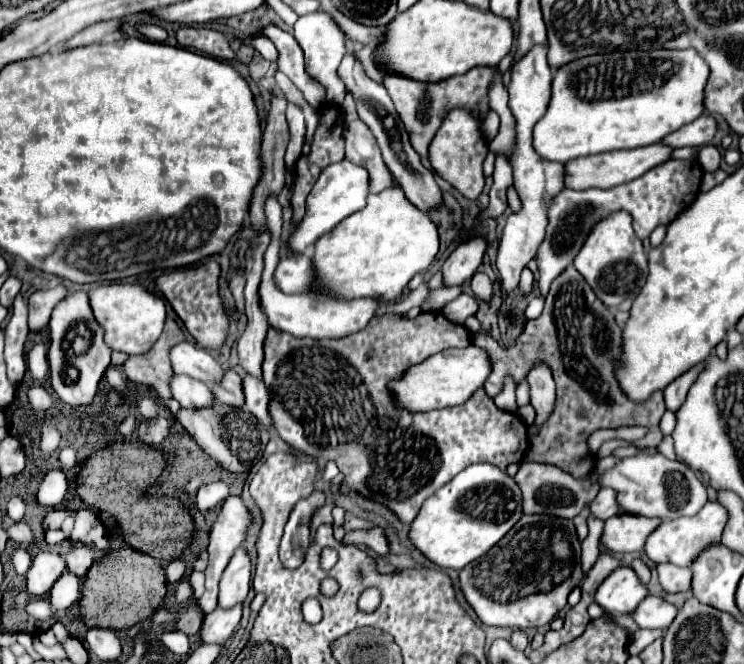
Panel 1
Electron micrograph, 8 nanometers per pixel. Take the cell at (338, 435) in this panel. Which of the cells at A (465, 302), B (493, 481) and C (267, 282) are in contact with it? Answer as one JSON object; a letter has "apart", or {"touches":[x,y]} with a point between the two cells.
{"A":{"touches":[446,317]},"B":{"touches":[452,480]},"C":{"touches":[306,336]}}

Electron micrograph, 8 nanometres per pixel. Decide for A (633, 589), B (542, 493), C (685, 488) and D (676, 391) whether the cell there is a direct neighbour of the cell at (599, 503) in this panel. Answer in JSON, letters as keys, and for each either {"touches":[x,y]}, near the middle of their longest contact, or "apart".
{"A":"apart","B":{"touches":[595,495]},"C":{"touches":[616,495]},"D":"apart"}

